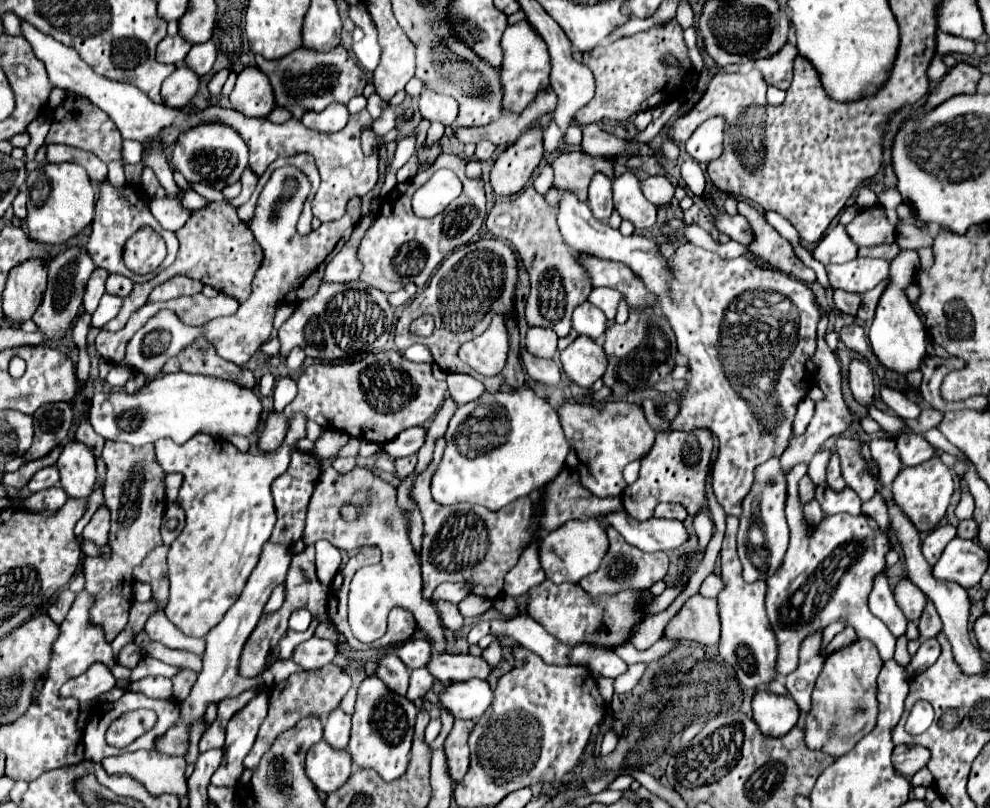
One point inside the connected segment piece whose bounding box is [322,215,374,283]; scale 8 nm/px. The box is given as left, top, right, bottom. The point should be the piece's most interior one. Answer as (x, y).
(344, 267)

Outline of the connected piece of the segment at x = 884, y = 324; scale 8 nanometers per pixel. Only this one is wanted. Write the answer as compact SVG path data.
M902 249L890 263L890 275L888 275L888 285L878 301L878 309L876 309L876 317L870 325L870 343L874 349L874 355L878 357L878 361L904 375L908 371L914 371L920 367L924 355L926 355L926 329L924 323L920 321L914 305L910 303L910 299L906 297L906 287L914 283L916 279L916 271L920 269L920 257L918 251L910 251L910 249Z

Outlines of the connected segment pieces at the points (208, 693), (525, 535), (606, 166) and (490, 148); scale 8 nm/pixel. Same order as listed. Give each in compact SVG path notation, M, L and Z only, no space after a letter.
M266 543L264 549L262 549L262 555L260 555L260 561L256 565L256 569L252 571L240 599L228 609L228 613L224 615L224 619L212 627L208 633L206 633L206 651L202 655L202 671L198 673L198 681L194 683L190 695L180 701L180 721L176 721L168 733L164 733L162 737L156 737L156 751L158 753L164 753L164 755L174 755L174 757L186 757L188 755L188 743L190 743L190 727L192 727L192 721L200 719L204 713L206 713L206 707L210 703L220 703L222 699L226 697L238 697L240 693L248 691L248 689L256 689L261 684L266 683L268 685L276 685L280 681L284 681L286 677L298 673L298 671L306 671L302 669L300 665L296 665L292 659L282 659L282 661L274 662L268 669L266 669L261 675L256 678L244 678L238 675L238 664L244 644L248 639L248 635L252 633L260 615L262 615L262 609L272 593L272 589L280 583L284 583L286 579L286 571L288 571L288 561L292 557L292 549L284 549L284 545L272 545L272 543Z
M446 439L436 441L434 459L428 469L416 479L414 485L414 501L418 503L422 517L426 521L422 549L420 549L420 565L422 565L422 579L424 579L424 599L430 599L432 591L444 583L466 583L472 587L474 595L484 599L498 599L504 593L504 575L516 565L518 557L532 541L534 527L532 527L532 501L530 497L520 497L512 505L504 509L490 511L482 505L474 503L456 503L456 505L440 505L432 499L430 483L432 477L442 461L446 449Z
M562 153L552 161L554 165L554 183L562 189L572 189L580 201L586 201L588 185L594 173L602 171L608 177L614 175L612 161L606 157L590 157L586 153Z
M480 141L480 143L476 145L474 157L476 157L478 161L486 161L486 159L490 159L490 157L492 157L494 149L496 149L496 147L494 147L490 141Z

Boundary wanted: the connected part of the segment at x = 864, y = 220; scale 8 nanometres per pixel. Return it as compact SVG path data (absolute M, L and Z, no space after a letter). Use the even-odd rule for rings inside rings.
M880 205L860 211L858 217L854 217L854 221L846 225L846 233L858 247L876 247L894 243L896 239L896 227L886 219Z

